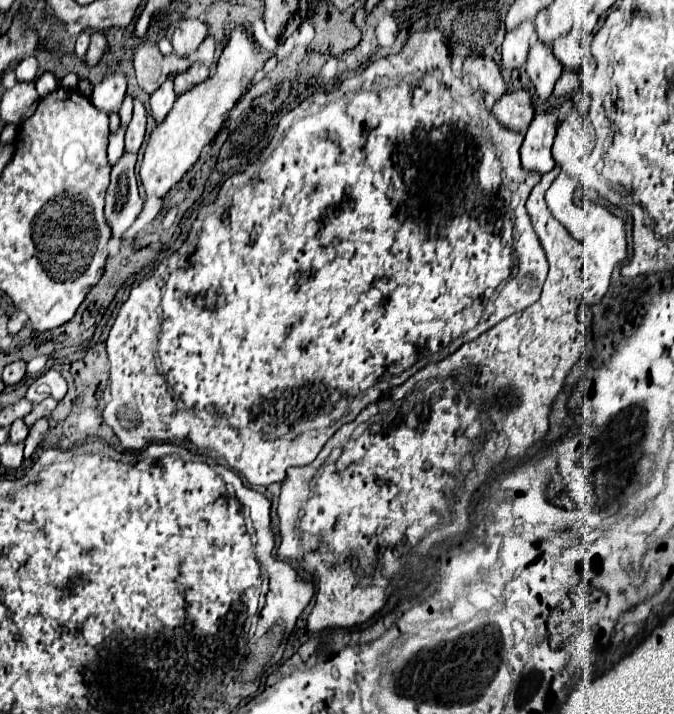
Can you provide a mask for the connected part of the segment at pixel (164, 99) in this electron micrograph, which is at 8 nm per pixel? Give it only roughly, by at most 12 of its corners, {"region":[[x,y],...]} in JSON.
{"region":[[173,76],[151,94],[151,114],[157,124],[175,102]]}

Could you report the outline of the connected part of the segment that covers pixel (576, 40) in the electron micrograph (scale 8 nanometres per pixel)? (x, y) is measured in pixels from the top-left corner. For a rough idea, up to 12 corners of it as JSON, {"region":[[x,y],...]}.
{"region":[[583,30],[555,40],[553,52],[563,68],[581,72]]}

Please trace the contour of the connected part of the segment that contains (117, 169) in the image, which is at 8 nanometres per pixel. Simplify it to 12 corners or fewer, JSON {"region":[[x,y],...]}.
{"region":[[135,154],[111,170],[105,220],[115,238],[143,210]]}

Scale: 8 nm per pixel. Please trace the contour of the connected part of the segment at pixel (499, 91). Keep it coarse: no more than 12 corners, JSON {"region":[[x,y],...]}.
{"region":[[479,58],[479,88],[499,100],[505,82],[493,58]]}

